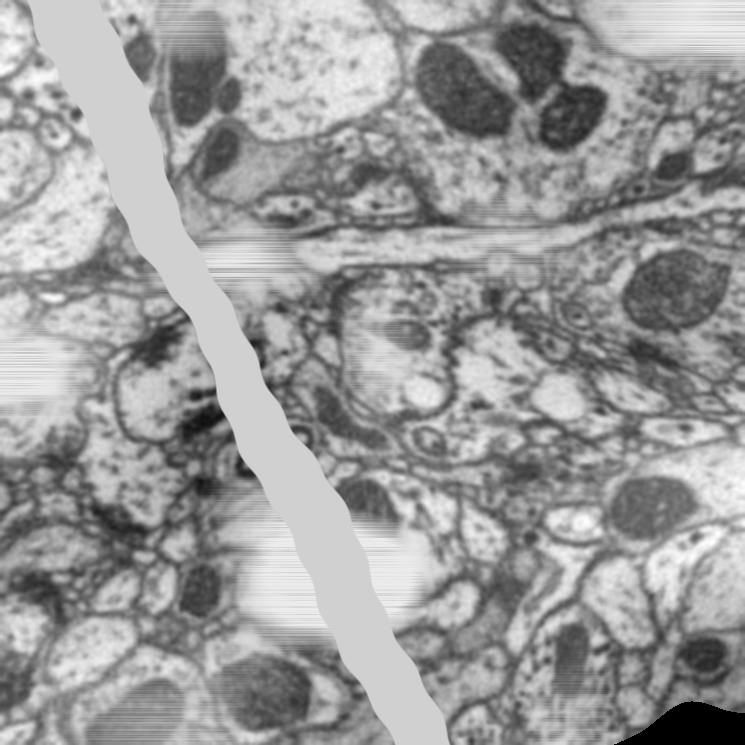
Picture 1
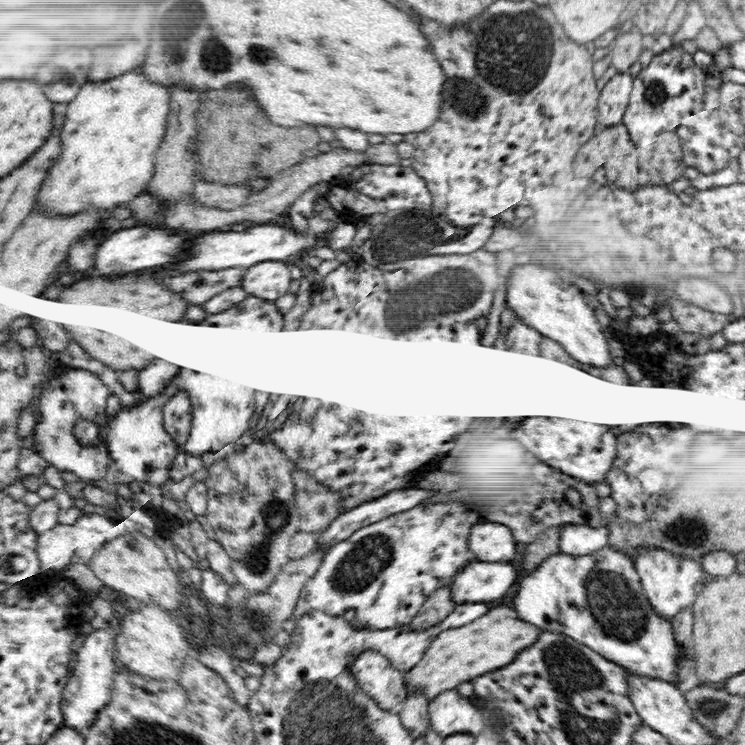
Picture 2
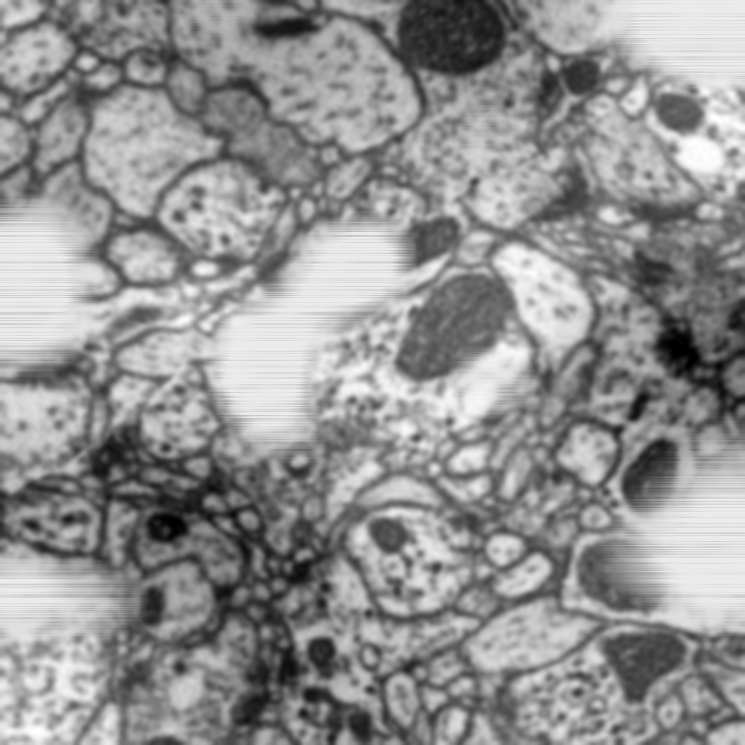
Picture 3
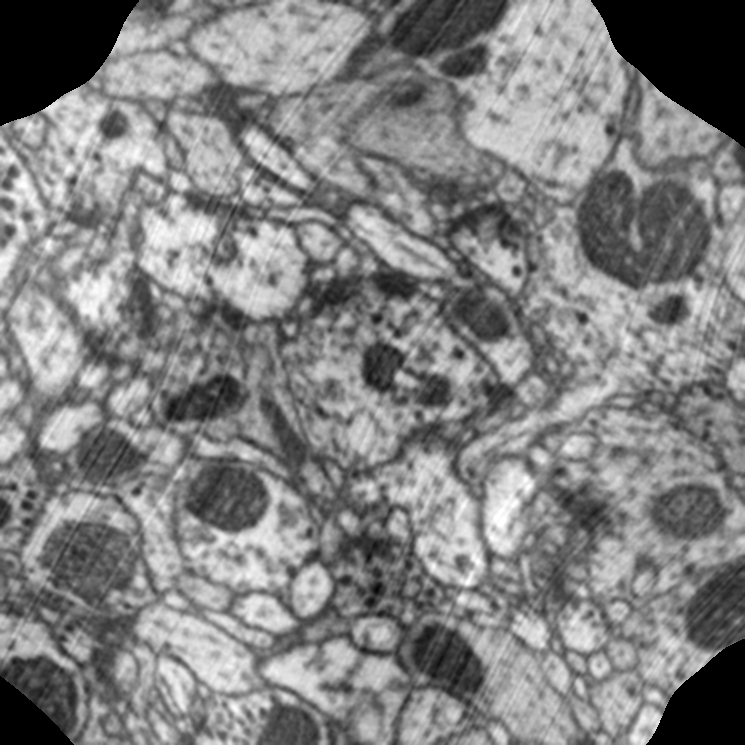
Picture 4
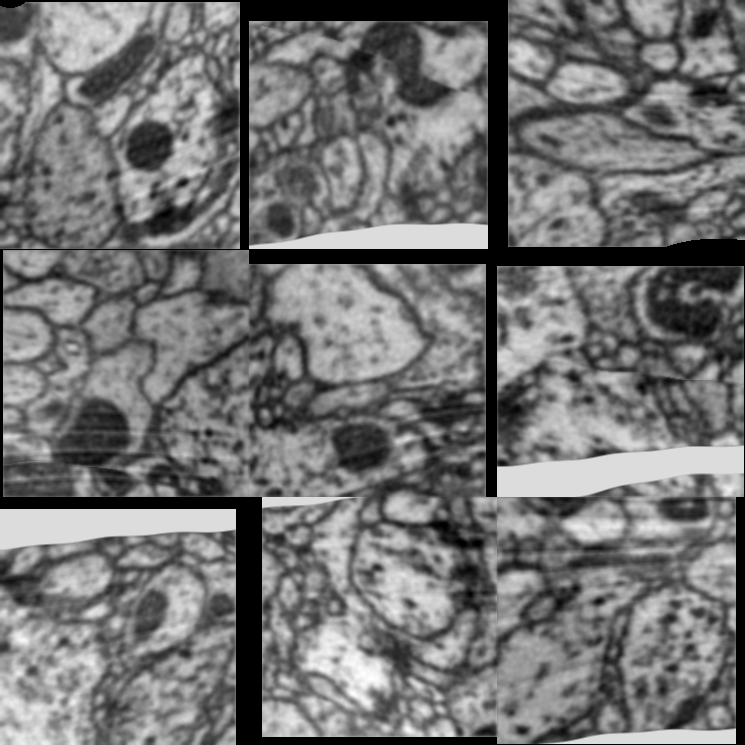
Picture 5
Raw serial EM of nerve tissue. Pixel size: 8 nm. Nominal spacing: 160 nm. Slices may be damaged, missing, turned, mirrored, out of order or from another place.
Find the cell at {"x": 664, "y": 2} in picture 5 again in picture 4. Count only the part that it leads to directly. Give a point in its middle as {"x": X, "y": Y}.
{"x": 421, "y": 477}

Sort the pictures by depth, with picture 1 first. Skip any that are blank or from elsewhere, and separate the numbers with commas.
1, 4, 2, 3, 5

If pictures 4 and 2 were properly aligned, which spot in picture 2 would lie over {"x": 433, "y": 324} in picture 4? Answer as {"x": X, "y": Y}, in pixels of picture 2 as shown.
{"x": 383, "y": 269}

